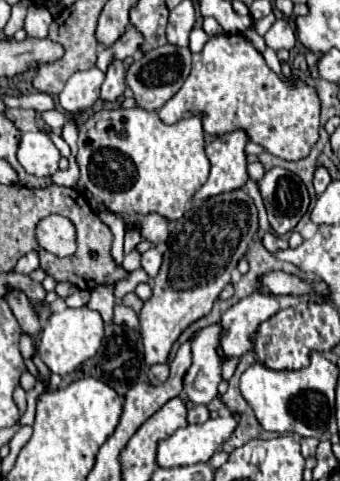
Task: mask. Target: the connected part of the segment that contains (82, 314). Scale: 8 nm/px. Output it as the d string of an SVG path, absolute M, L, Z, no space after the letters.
M66 307L64 311L50 315L46 327L40 333L38 355L52 373L66 375L76 367L80 367L90 357L94 357L102 345L102 339L104 339L104 323L98 311L92 311L88 307L80 307L80 309Z

